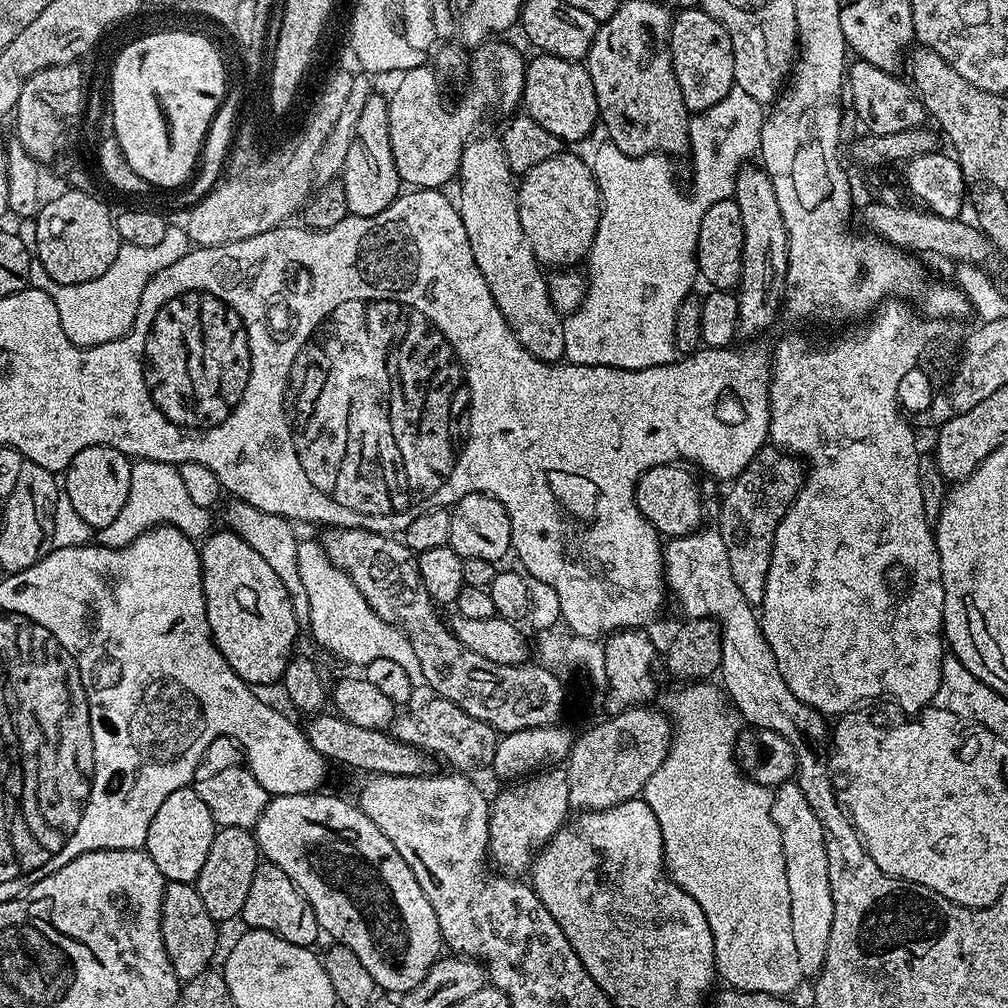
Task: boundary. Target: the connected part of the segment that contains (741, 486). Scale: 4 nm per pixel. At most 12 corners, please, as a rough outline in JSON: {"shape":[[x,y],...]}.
{"shape":[[775,446],[727,485],[718,527],[730,574],[764,600],[774,534],[804,487]]}

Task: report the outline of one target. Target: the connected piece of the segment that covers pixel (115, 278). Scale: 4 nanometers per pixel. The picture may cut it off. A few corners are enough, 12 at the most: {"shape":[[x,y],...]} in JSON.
{"shape":[[170,226],[158,246],[121,243],[102,278],[54,282],[30,262],[30,285],[54,298],[69,342],[126,336],[142,290],[189,250]]}

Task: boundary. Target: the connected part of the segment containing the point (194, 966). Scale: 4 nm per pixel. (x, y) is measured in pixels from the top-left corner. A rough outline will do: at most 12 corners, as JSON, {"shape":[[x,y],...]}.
{"shape":[[167,881],[162,942],[181,981],[216,956],[218,921],[195,883]]}

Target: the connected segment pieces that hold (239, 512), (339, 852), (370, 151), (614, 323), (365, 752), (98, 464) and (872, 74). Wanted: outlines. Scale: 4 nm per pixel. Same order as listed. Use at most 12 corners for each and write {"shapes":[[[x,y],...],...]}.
{"shapes":[[[244,501],[228,518],[290,596],[297,629],[309,629],[310,596],[298,575],[295,525]],[[273,796],[267,863],[377,989],[442,955],[434,906],[353,801]],[[368,97],[342,173],[348,210],[373,216],[402,192],[390,114]],[[733,87],[688,121],[692,193],[663,154],[590,156],[600,221],[574,364],[677,359],[702,214],[760,151]],[[313,715],[310,746],[373,776],[427,776],[433,757],[378,728]],[[103,444],[78,450],[62,490],[94,530],[130,494],[133,461]],[[859,58],[846,92],[873,136],[925,123],[924,103],[899,75]]]}

